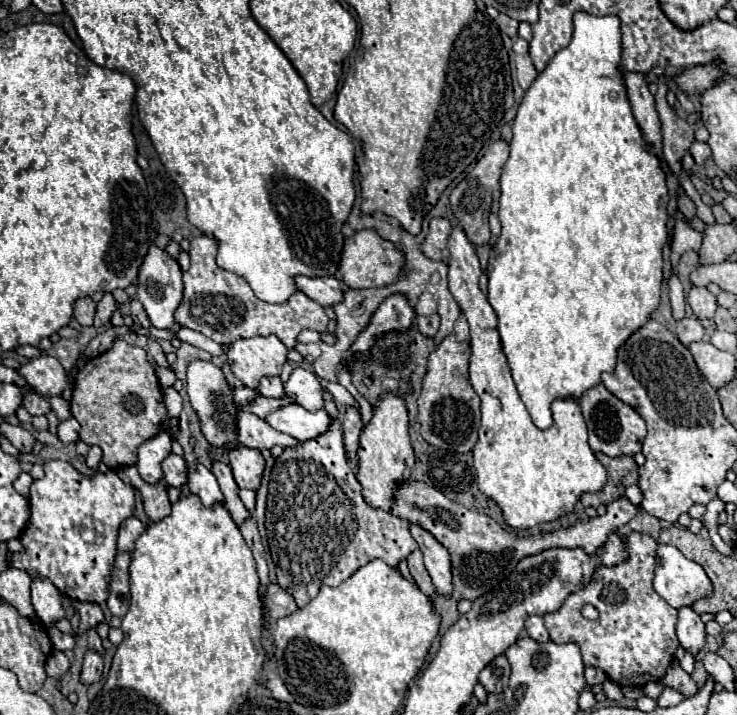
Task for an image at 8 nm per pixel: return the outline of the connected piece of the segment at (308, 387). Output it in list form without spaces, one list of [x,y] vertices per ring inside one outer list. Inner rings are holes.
[[[296,366],[284,388],[286,388],[286,396],[294,398],[296,404],[300,406],[306,406],[306,400],[312,398],[312,408],[308,408],[310,412],[324,408],[324,388],[314,372]]]

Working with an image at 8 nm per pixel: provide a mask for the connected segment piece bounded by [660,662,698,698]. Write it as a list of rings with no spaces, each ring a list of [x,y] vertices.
[[[674,662],[674,664],[668,668],[666,676],[664,676],[660,682],[662,682],[664,686],[668,686],[668,688],[674,688],[674,690],[682,692],[686,698],[690,698],[690,696],[694,696],[694,694],[698,692],[696,682],[690,678],[690,674],[686,674],[686,672],[680,668],[678,662]]]

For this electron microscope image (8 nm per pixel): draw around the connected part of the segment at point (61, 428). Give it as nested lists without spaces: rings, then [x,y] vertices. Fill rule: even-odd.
[[[70,418],[70,420],[64,420],[58,424],[58,438],[62,442],[76,442],[78,440],[78,432],[80,432],[80,424]]]

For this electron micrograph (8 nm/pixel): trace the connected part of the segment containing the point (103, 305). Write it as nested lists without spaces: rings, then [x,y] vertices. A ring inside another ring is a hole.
[[[110,292],[104,294],[104,298],[98,302],[98,308],[96,308],[96,318],[94,318],[94,326],[100,328],[102,326],[102,320],[100,318],[110,318],[112,312],[116,310],[116,300]]]

